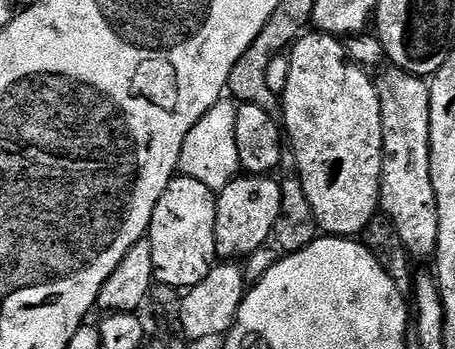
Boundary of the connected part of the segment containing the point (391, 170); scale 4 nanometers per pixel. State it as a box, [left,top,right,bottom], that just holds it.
[376,65,437,260]

